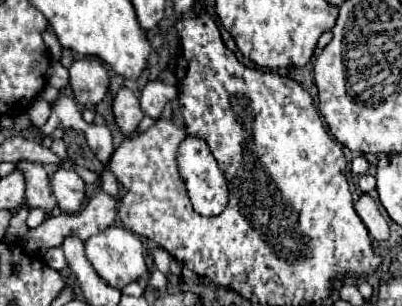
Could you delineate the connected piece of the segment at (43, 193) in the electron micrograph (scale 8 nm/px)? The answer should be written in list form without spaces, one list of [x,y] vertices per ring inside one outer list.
[[[22,161],[22,163],[16,163],[16,169],[22,171],[26,179],[26,203],[30,207],[42,207],[50,215],[52,209],[56,207],[56,199],[44,167],[40,163]]]

